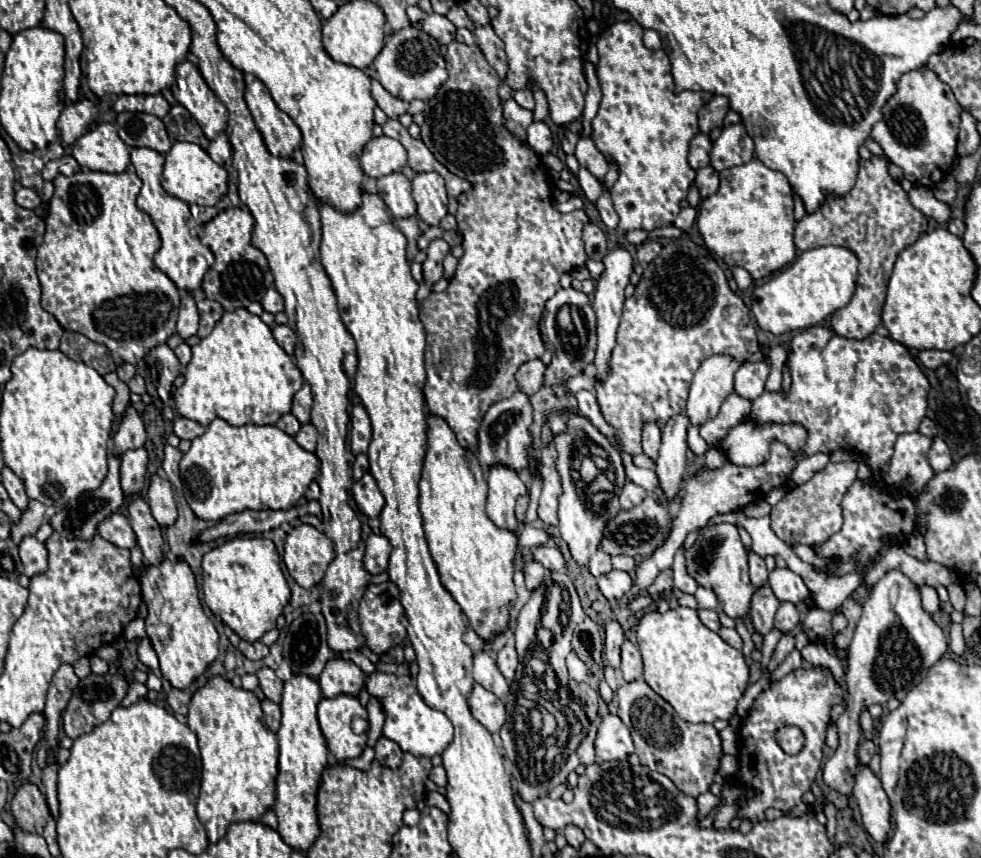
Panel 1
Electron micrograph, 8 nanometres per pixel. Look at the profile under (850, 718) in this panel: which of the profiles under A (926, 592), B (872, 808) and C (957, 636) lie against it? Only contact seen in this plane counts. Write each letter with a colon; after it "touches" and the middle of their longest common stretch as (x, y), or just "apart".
A: touches (921, 603)
B: touches (854, 780)
C: touches (948, 644)

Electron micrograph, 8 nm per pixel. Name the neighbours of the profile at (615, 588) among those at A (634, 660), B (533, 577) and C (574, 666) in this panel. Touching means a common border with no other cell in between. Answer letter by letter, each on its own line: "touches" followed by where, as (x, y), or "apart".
A: apart
B: apart
C: apart

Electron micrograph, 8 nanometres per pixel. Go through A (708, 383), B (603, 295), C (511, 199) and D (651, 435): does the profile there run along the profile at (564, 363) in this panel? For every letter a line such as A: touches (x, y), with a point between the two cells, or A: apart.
A: apart
B: touches (596, 328)
C: touches (542, 318)
D: apart

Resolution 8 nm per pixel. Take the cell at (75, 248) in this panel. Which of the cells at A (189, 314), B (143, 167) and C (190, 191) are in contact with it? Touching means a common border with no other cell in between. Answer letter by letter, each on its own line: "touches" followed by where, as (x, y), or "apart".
A: touches (178, 312)
B: touches (157, 231)
C: apart

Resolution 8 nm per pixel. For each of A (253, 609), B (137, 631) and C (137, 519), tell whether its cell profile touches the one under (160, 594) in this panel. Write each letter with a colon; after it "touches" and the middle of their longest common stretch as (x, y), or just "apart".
A: touches (201, 599)
B: touches (144, 628)
C: touches (154, 563)

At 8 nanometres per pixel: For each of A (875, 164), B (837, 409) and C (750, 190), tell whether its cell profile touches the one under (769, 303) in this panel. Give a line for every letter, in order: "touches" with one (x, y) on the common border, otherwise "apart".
A: touches (858, 268)
B: touches (809, 327)
C: touches (779, 270)

